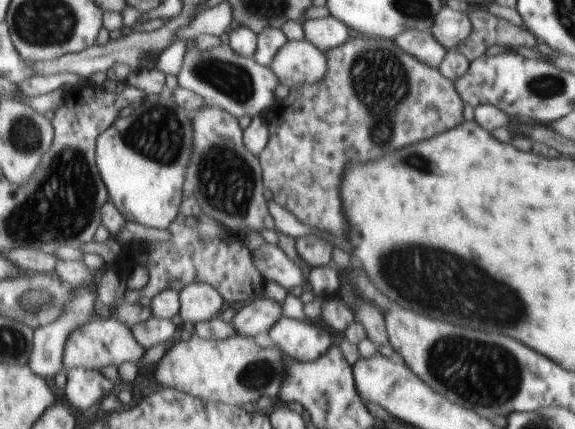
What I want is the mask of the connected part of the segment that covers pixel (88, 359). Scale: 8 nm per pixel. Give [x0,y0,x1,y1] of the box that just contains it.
[63,311,145,370]

